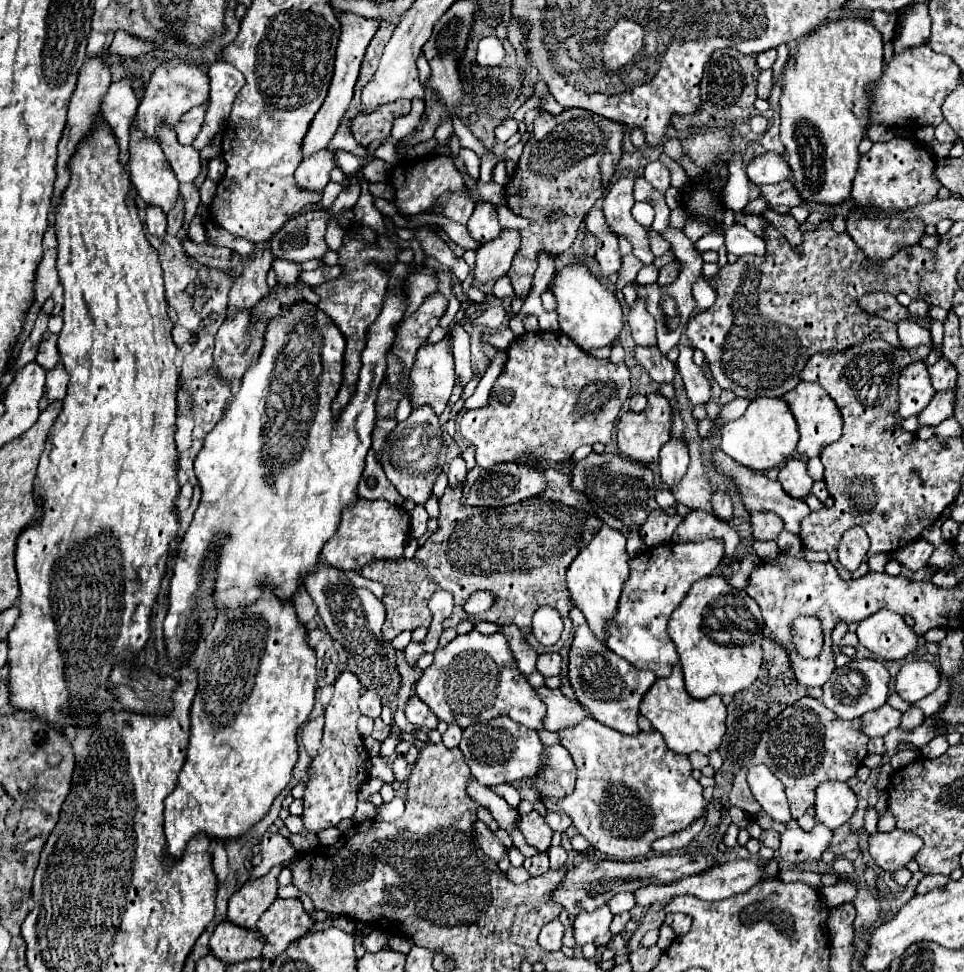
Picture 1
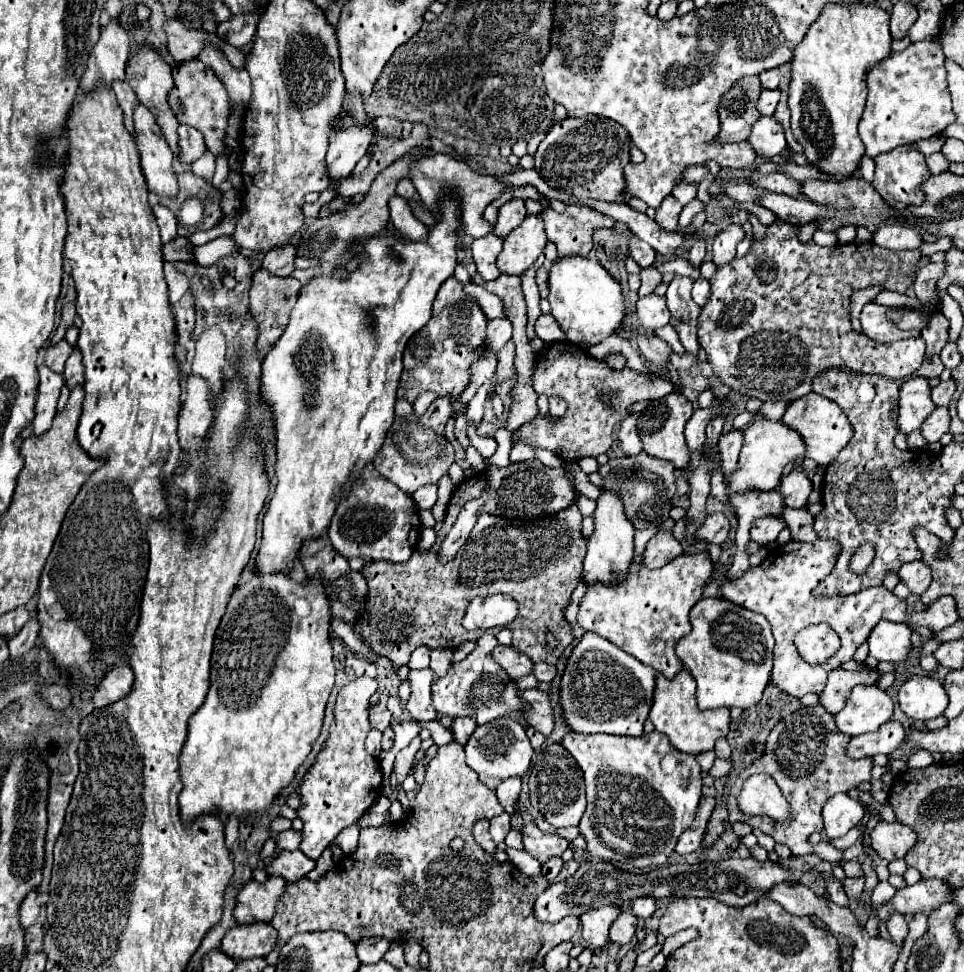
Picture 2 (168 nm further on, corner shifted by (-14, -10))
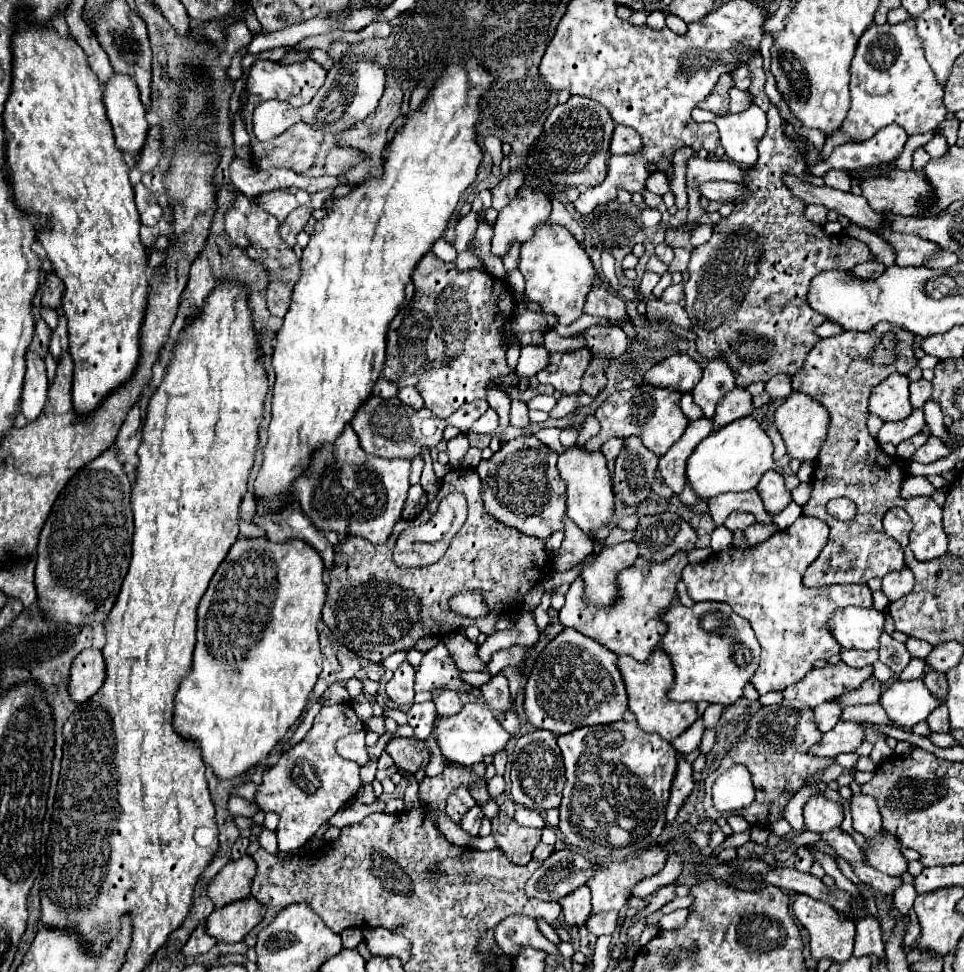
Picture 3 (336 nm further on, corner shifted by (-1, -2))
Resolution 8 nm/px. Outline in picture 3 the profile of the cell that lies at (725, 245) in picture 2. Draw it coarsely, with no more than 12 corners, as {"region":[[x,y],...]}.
{"region":[[694,226],[690,244],[700,246],[712,236],[712,226]]}

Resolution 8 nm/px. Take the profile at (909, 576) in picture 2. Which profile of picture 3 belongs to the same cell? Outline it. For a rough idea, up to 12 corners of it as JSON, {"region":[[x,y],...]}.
{"region":[[908,568],[882,578],[890,602],[910,594],[914,574]]}

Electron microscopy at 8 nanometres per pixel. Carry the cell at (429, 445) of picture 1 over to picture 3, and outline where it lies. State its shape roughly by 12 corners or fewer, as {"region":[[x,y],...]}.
{"region":[[370,396],[352,428],[368,454],[414,458],[446,422]]}

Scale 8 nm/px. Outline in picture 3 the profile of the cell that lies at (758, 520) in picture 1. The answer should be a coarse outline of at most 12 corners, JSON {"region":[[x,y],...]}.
{"region":[[734,510],[724,526],[728,530],[746,530],[756,522],[754,514]]}

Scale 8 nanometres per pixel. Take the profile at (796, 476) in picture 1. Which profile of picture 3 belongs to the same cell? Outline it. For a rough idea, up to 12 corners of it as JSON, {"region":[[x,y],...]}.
{"region":[[766,472],[762,484],[756,486],[762,494],[764,508],[778,514],[792,502],[778,472]]}

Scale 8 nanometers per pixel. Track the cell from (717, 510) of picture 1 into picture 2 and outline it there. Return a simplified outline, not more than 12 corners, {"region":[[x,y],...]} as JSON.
{"region":[[723,512],[709,514],[699,538],[723,544],[731,524]]}

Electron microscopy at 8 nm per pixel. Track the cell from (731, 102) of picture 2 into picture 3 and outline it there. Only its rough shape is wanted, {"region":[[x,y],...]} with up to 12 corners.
{"region":[[722,74],[706,100],[698,104],[702,110],[724,114],[728,110],[730,74]]}

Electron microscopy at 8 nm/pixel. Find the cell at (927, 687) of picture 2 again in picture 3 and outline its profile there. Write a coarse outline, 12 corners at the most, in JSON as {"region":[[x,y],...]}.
{"region":[[922,680],[880,698],[890,722],[912,728],[940,704]]}

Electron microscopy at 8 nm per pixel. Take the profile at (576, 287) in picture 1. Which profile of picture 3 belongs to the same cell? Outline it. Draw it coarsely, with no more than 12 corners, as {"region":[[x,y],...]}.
{"region":[[566,226],[520,246],[526,296],[570,324],[596,270]]}

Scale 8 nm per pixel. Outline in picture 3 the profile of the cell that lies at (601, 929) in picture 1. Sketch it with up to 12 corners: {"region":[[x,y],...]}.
{"region":[[580,886],[560,898],[570,926],[586,926],[590,918],[590,888]]}

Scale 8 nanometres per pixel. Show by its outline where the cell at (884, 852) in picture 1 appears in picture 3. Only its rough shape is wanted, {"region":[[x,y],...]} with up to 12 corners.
{"region":[[852,794],[854,830],[872,838],[882,830],[874,798]]}

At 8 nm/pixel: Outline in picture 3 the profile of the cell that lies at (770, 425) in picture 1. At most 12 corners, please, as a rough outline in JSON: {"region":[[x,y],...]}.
{"region":[[752,416],[706,436],[686,462],[700,500],[752,490],[778,468]]}

